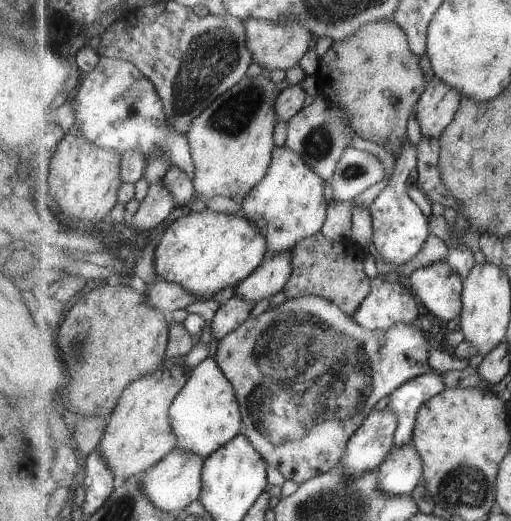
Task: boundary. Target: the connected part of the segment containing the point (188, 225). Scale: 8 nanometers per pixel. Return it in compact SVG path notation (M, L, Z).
M204 209L201 212L193 213L190 211L186 215L179 217L176 221L171 223L164 234L161 236L161 240L156 246L156 269L158 276L161 279L168 281L178 282L182 284L185 289L189 292L193 291L198 297L201 297L202 300L209 300L211 297L214 297L215 293L229 288L229 286L241 284L246 278L249 278L264 262L265 257L268 254L268 240L265 237L265 233L262 231L262 228L255 222L252 221L247 215L243 214L242 210L239 213L220 213L215 212L215 210Z

